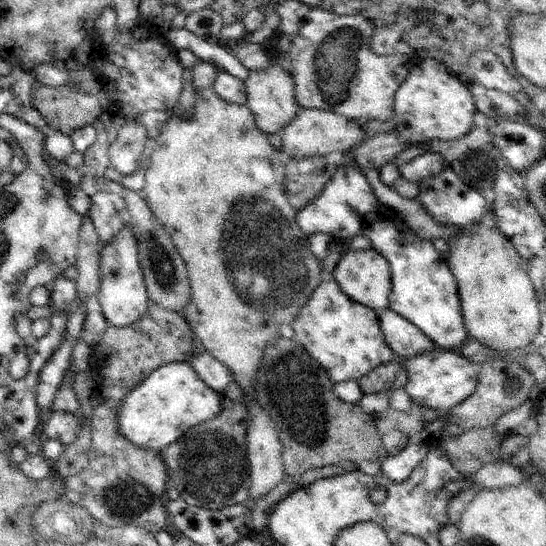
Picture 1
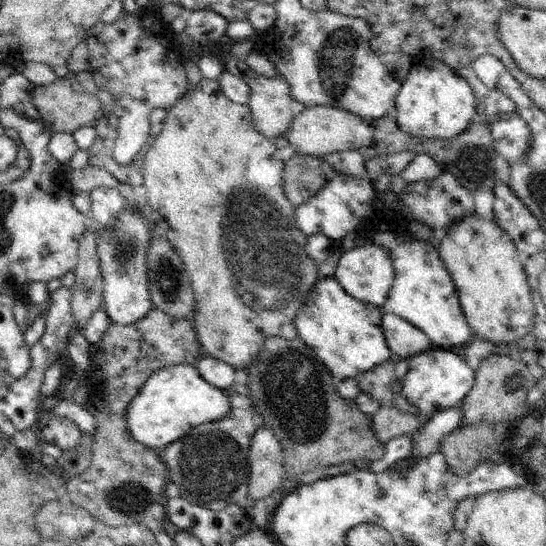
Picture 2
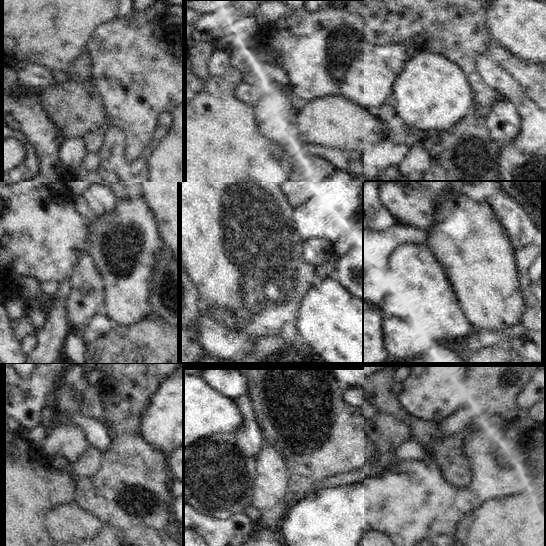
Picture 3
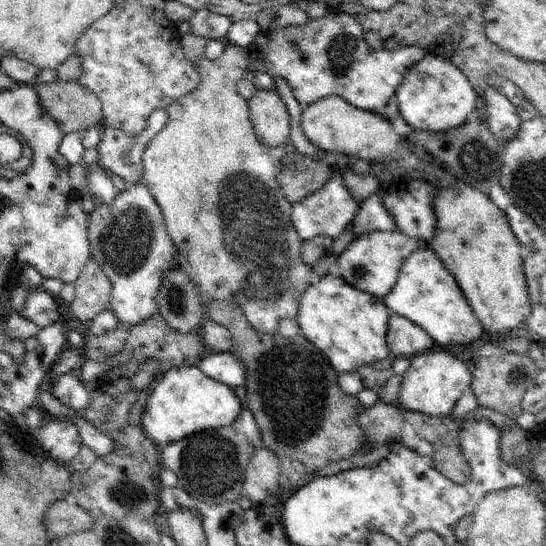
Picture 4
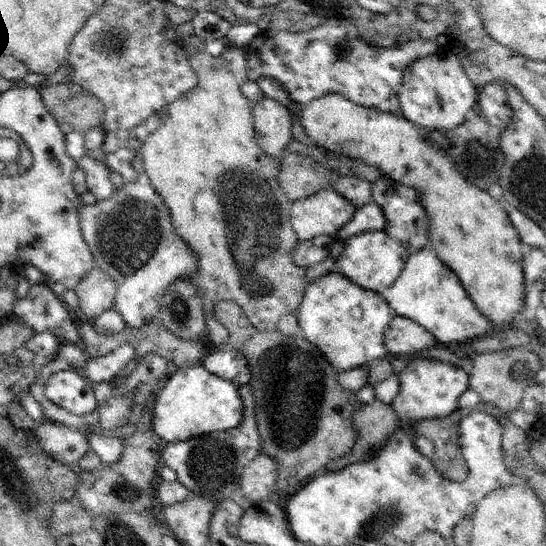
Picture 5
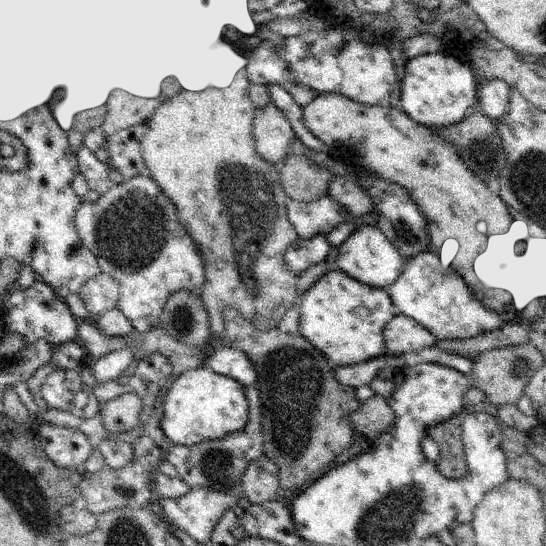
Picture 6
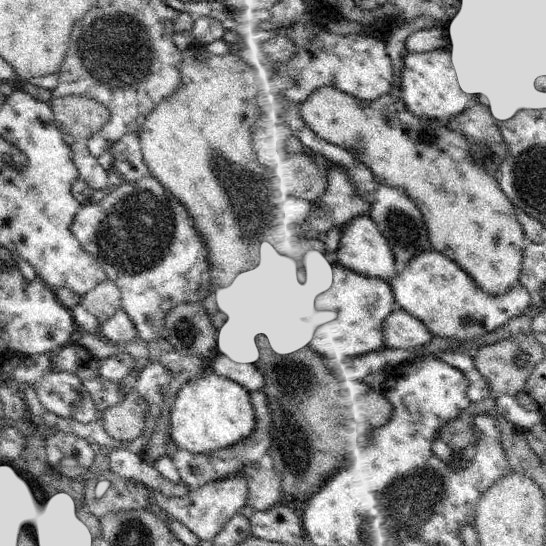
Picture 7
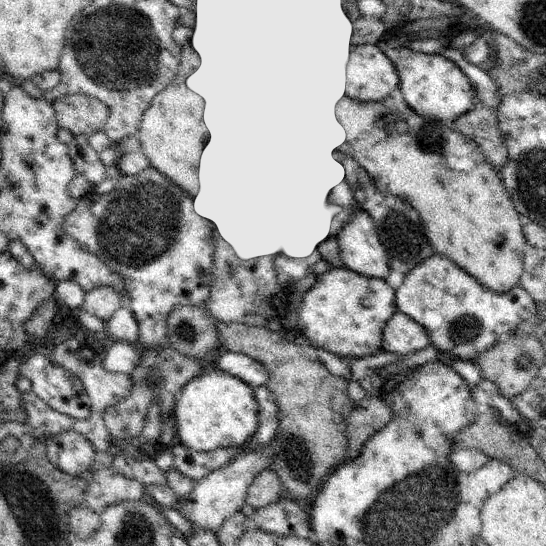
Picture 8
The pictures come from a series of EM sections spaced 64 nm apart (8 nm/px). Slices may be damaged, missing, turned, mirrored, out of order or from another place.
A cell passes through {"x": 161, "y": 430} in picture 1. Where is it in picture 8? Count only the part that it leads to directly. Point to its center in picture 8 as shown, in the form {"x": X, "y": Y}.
{"x": 215, "y": 412}

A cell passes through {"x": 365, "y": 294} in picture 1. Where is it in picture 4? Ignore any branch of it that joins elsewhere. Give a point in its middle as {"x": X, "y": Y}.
{"x": 372, "y": 263}

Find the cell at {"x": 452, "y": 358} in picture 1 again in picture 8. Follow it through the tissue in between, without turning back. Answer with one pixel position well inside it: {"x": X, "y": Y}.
{"x": 402, "y": 504}

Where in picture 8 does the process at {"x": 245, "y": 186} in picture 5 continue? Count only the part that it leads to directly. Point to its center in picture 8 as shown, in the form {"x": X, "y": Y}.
{"x": 198, "y": 131}

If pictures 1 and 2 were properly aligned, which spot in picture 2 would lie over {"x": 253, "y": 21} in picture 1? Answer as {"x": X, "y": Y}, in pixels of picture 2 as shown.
{"x": 253, "y": 21}

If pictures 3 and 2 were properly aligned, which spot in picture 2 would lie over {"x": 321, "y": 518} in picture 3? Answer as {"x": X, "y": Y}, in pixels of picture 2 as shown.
{"x": 316, "y": 508}

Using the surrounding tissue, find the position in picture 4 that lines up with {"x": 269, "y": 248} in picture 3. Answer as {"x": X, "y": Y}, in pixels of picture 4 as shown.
{"x": 269, "y": 246}

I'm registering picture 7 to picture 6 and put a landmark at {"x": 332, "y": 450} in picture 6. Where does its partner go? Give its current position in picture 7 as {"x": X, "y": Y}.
{"x": 333, "y": 454}

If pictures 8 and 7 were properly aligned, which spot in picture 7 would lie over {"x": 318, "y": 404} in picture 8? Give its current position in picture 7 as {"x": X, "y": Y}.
{"x": 319, "y": 408}

